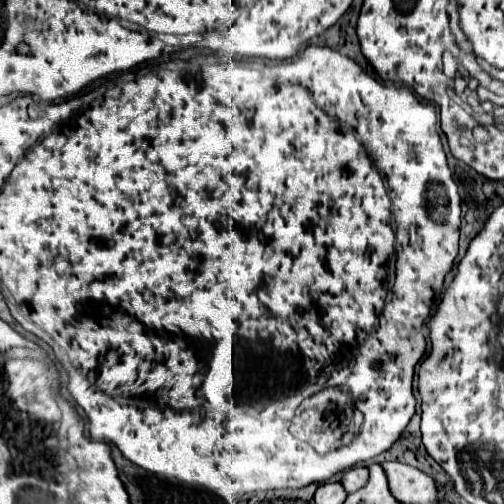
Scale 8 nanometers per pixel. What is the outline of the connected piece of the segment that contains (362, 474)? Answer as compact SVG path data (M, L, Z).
M355 466L341 476L341 484L347 492L355 492L367 482L367 474L369 474L369 470L365 466Z

